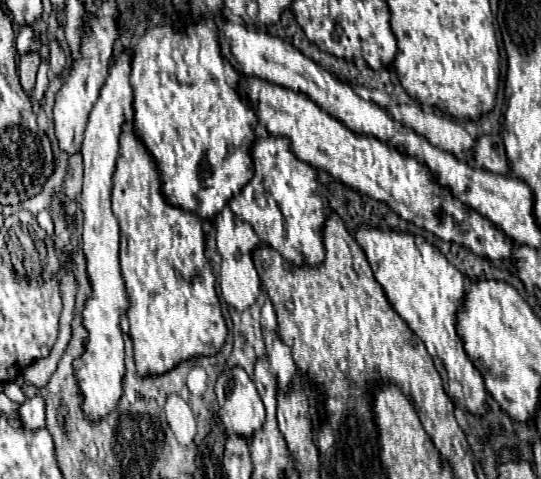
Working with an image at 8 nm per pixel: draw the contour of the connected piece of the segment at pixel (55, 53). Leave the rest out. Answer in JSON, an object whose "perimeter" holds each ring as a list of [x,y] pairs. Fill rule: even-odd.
{"perimeter":[[[54,39],[54,41],[50,43],[50,69],[52,69],[56,75],[60,75],[64,67],[66,67],[66,55],[64,55],[64,51],[60,49],[58,41]]]}

